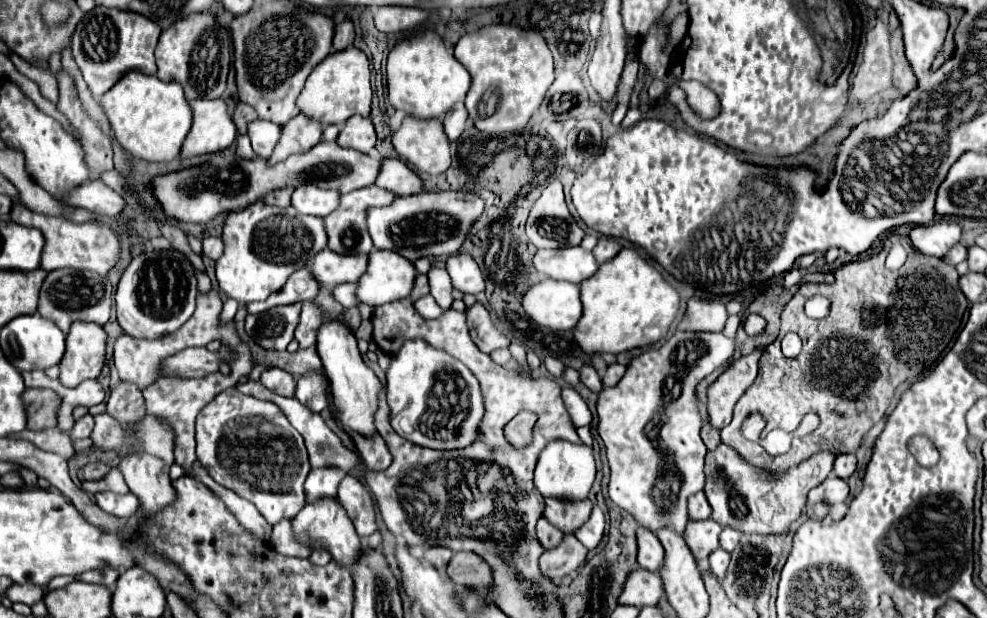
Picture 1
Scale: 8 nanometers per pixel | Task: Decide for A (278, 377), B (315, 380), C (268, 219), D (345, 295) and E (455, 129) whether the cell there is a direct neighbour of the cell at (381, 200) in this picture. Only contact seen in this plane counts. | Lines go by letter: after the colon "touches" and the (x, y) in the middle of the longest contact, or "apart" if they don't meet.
A: apart
B: apart
C: touches (326, 231)
D: apart
E: apart

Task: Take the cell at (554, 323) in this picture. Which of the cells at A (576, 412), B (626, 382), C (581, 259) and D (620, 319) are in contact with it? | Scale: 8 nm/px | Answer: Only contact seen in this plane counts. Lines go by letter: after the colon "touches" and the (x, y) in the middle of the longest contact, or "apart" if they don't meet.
A: apart
B: apart
C: touches (560, 280)
D: touches (581, 304)

